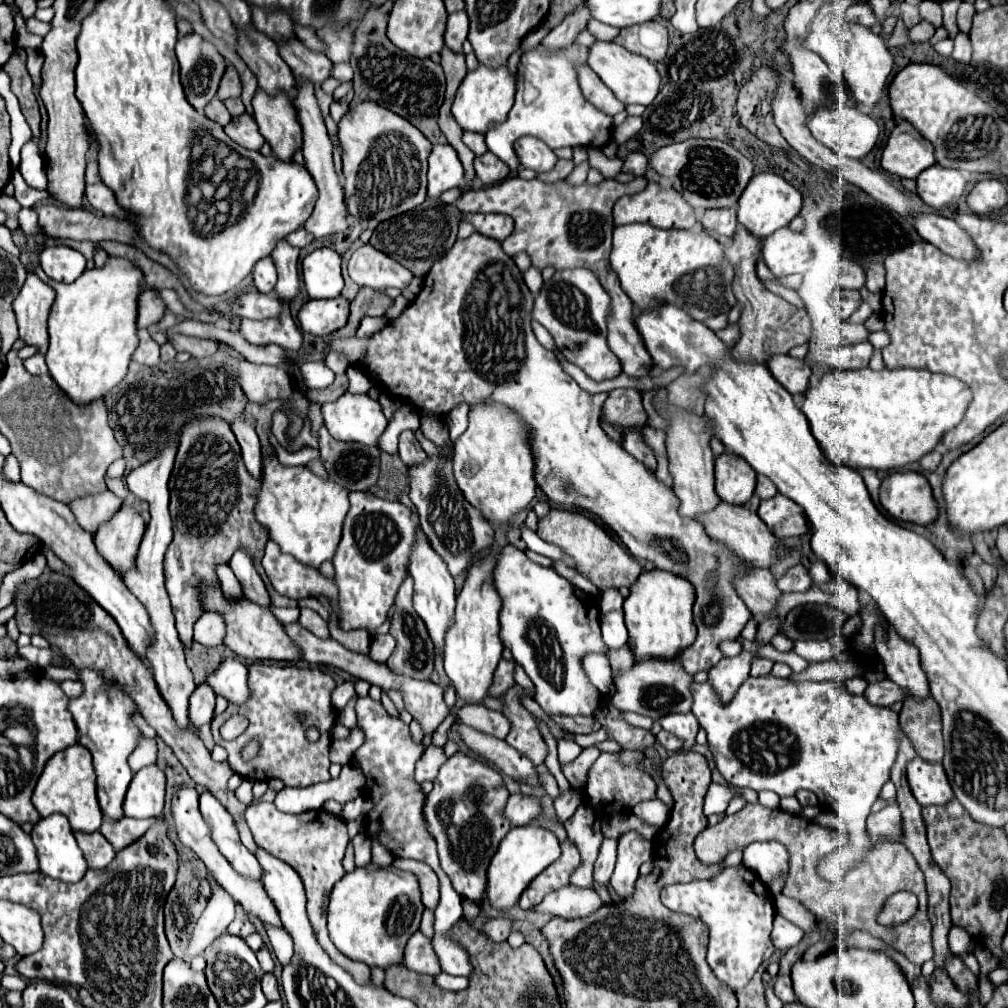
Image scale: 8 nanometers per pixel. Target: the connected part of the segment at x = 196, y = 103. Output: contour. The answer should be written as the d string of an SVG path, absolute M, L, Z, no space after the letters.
M198 34L180 38L176 44L176 56L180 62L180 82L186 100L194 110L204 112L204 106L216 96L226 66L224 58Z

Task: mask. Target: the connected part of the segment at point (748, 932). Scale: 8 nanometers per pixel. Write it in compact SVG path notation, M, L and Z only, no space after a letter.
M744 864L722 870L712 880L694 880L688 884L672 884L662 890L662 904L674 912L684 912L700 918L710 928L708 964L712 972L734 994L742 992L752 980L758 966L766 962L772 952L772 920L774 904L768 898L766 886Z

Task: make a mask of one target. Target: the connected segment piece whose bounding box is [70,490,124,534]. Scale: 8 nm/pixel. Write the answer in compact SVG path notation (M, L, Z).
M110 490L96 494L96 496L86 496L86 498L78 498L70 504L70 510L74 512L76 520L80 522L80 526L90 532L96 534L100 524L104 520L110 520L114 516L114 512L118 512L122 508L124 500L114 496Z

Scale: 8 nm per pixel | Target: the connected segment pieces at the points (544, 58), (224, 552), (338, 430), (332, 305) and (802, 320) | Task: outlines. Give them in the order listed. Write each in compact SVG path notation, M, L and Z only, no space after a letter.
M572 44L564 52L546 52L542 46L522 54L518 64L518 88L516 102L508 112L506 122L494 124L486 132L486 146L492 154L504 160L512 170L516 170L518 158L514 154L514 142L522 136L534 136L550 148L562 146L594 146L604 148L612 140L614 122L602 110L594 108L580 92L578 80L574 76L574 60L586 60L588 48Z
M198 420L198 424L184 428L170 476L170 516L174 524L174 540L164 560L166 590L184 650L192 644L192 626L202 616L202 608L198 608L198 592L194 592L194 588L198 588L198 580L218 582L214 566L230 562L230 556L238 548L250 548L250 552L254 552L254 566L266 582L272 606L298 606L298 600L280 596L272 588L260 564L264 544L268 540L266 528L254 516L260 488L262 482L254 480L242 464L240 448L228 422Z
M344 392L336 402L328 402L322 406L322 416L324 416L324 426L328 432L340 440L340 442L360 442L364 446L378 446L378 438L386 430L386 418L382 414L382 408L376 400L372 400L368 394L348 394Z
M338 296L332 300L310 300L302 306L298 320L302 330L314 336L328 336L342 328L350 316L350 300Z
M740 224L734 238L736 242L726 250L726 256L736 270L732 290L738 298L738 304L742 306L742 316L740 316L742 336L734 346L734 352L742 352L742 356L750 356L750 360L768 362L770 356L786 354L792 346L810 340L810 318L806 310L798 310L794 304L768 292L760 282L760 278L756 276L756 258L760 256L760 240L756 236L750 236L750 232L746 232L746 228L742 228Z

